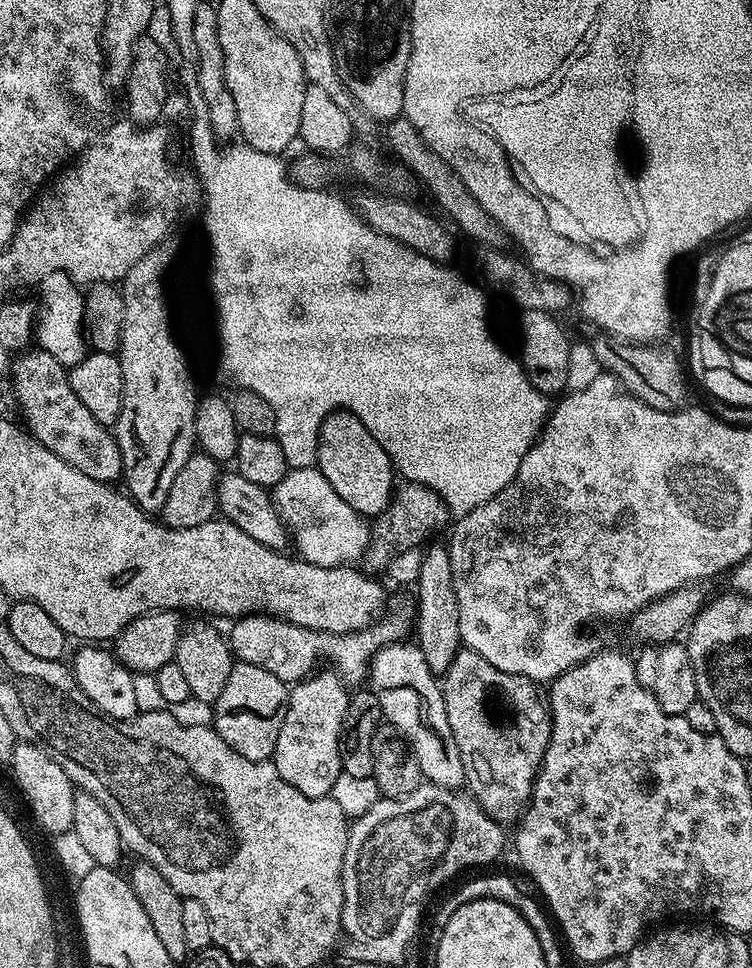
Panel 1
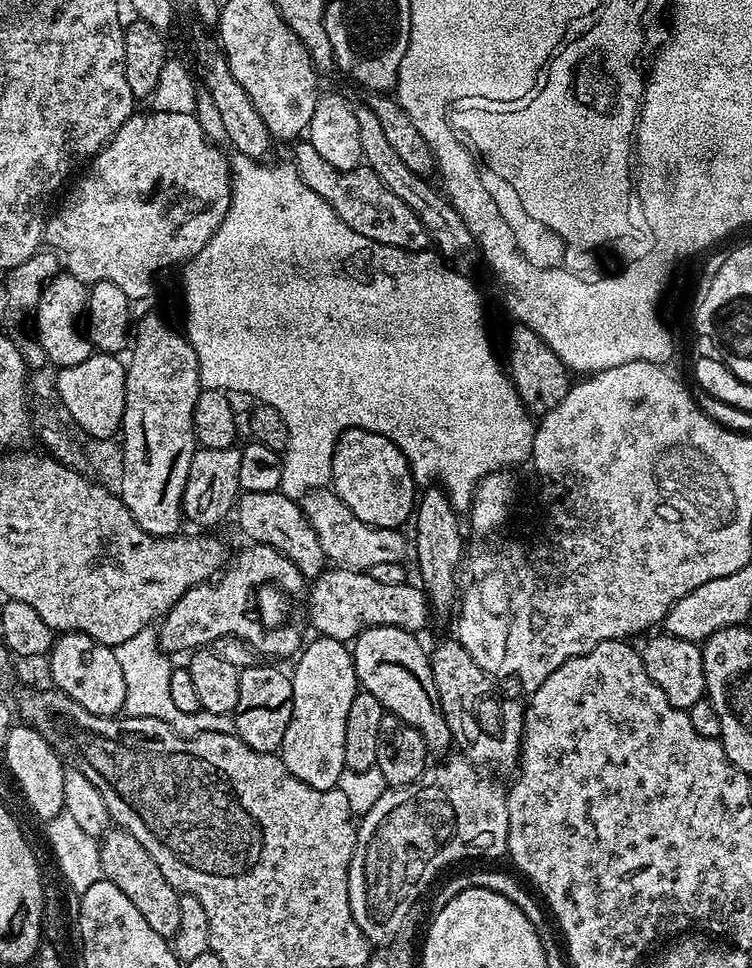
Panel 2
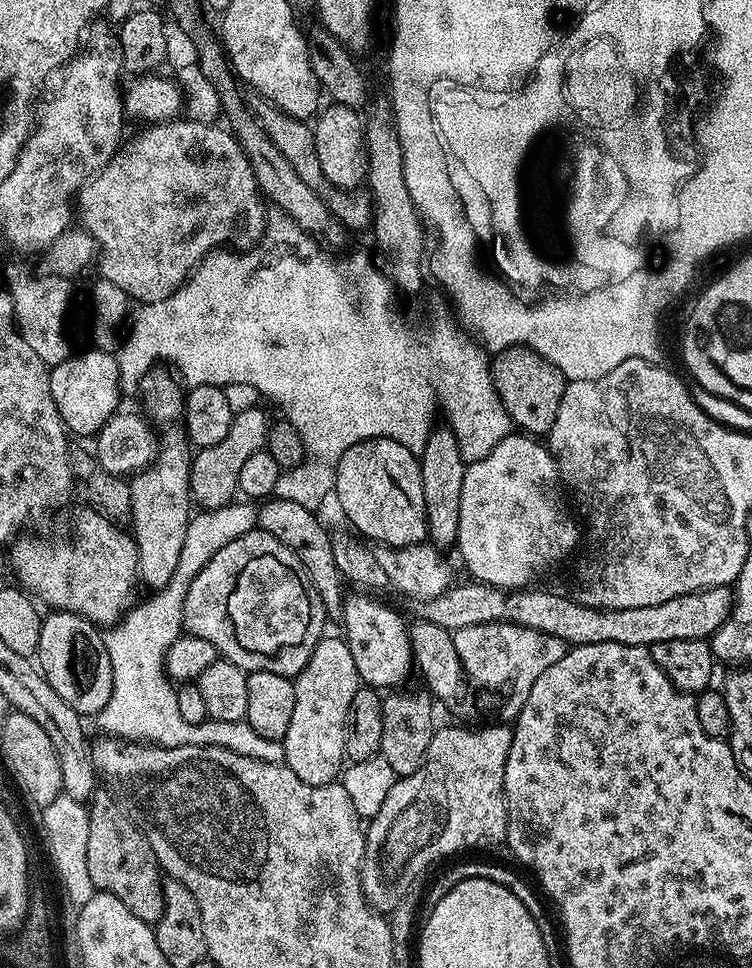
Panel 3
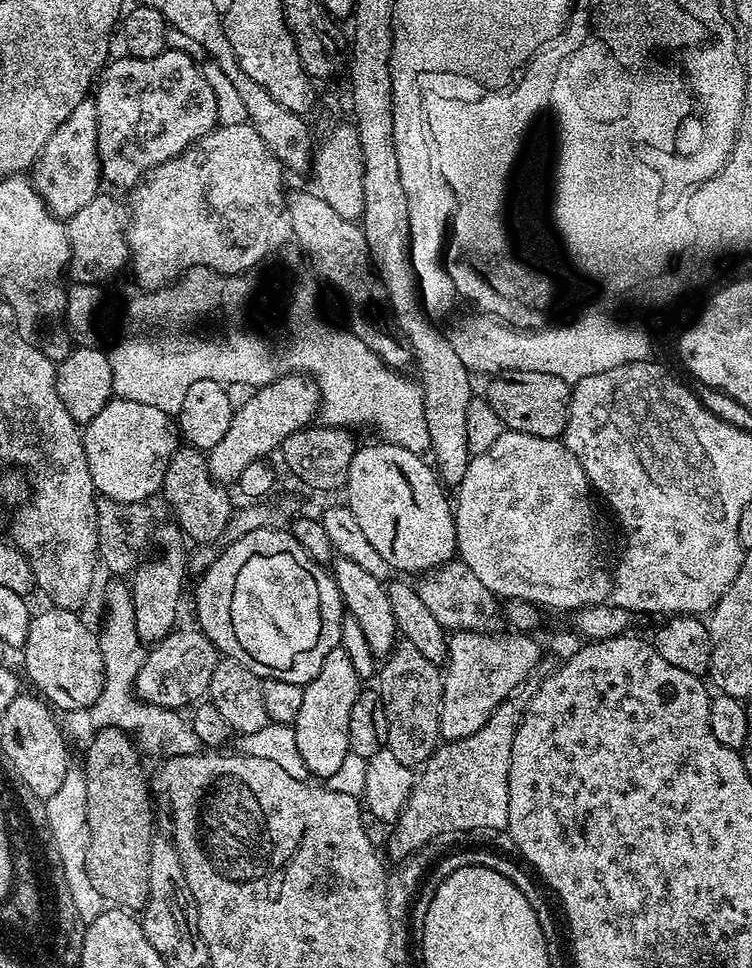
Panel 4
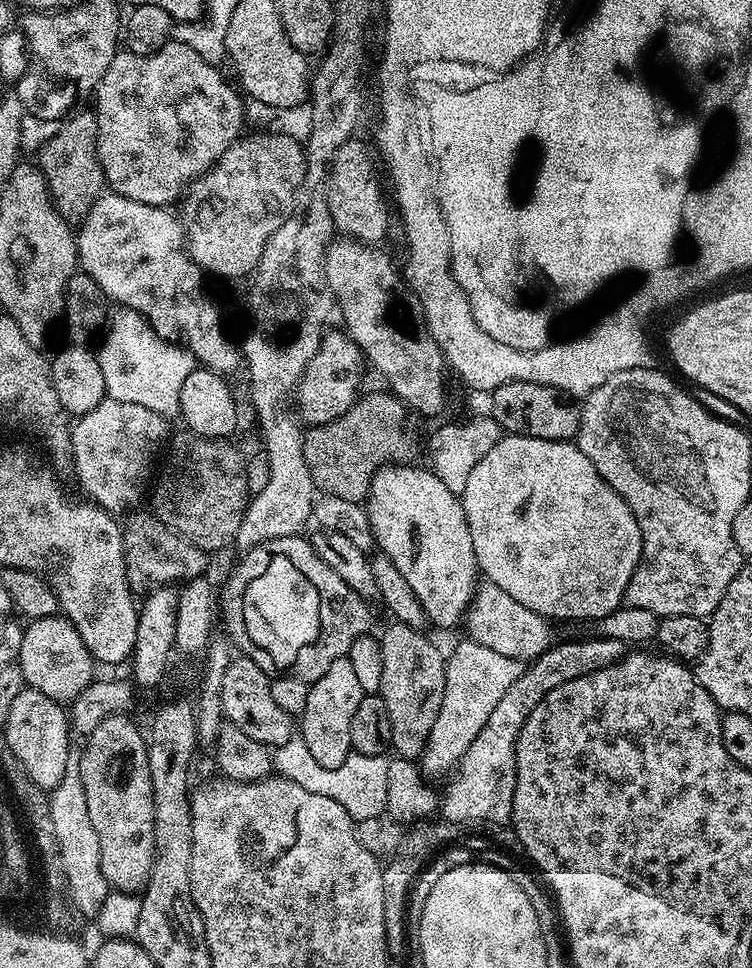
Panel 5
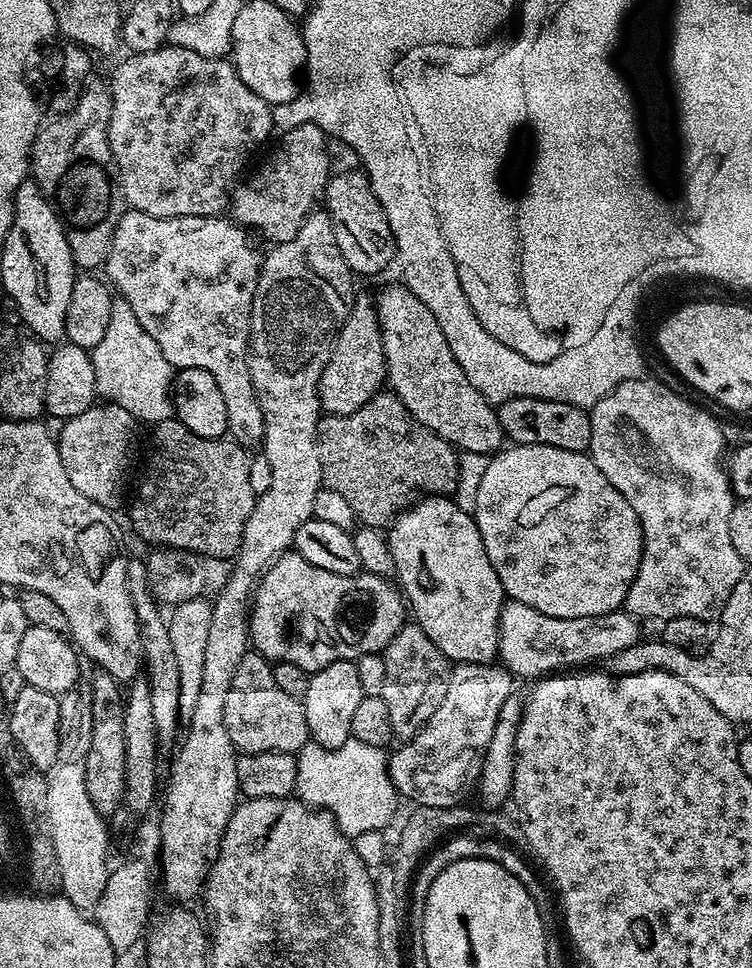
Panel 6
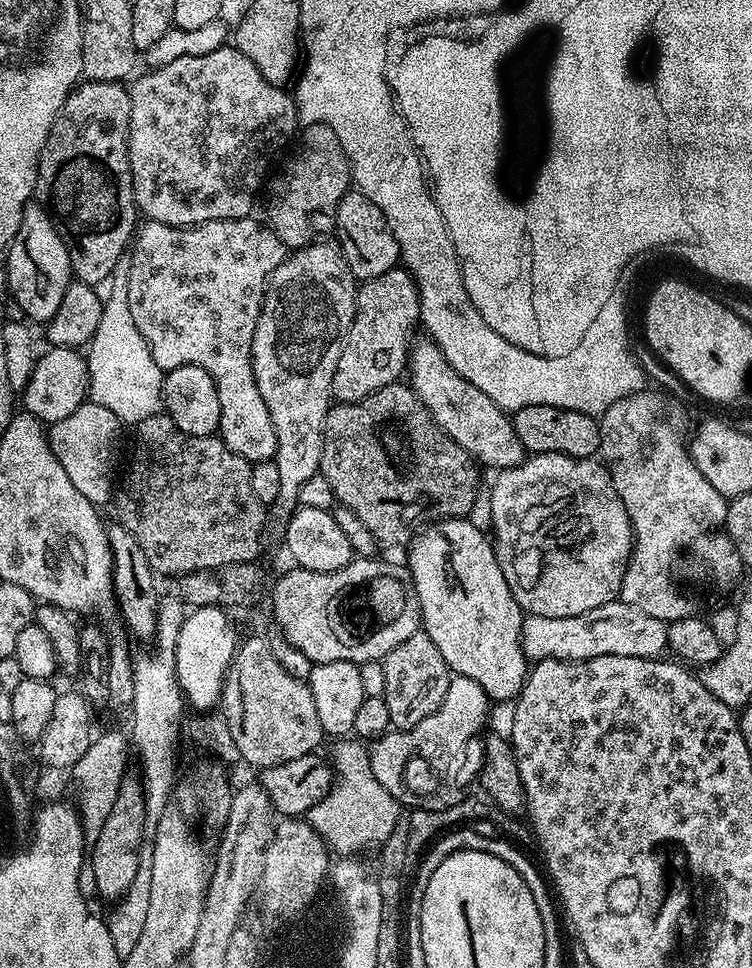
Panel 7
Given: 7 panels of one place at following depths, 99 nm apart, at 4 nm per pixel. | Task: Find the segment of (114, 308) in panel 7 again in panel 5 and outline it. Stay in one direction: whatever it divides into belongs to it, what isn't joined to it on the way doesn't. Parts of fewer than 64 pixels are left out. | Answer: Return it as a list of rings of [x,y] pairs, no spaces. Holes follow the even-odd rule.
[[[129,308],[111,313],[103,340],[98,355],[107,399],[138,402],[138,406],[154,410],[165,420],[175,421],[180,415],[180,387],[194,367],[194,357],[187,347],[161,337],[143,316]]]

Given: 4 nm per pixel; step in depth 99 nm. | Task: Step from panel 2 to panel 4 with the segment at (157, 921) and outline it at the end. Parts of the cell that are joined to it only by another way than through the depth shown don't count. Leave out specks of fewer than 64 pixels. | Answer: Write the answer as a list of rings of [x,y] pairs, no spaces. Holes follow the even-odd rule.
[[[100,730],[82,761],[86,778],[86,818],[90,821],[90,850],[86,850],[86,874],[109,904],[125,910],[143,910],[150,894],[152,849],[152,800],[140,765],[141,749],[131,736]]]

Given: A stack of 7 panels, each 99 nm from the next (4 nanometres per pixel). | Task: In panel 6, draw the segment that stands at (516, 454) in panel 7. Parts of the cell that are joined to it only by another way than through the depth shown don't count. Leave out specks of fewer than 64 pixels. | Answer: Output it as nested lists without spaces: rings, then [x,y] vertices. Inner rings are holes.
[[[402,282],[396,284],[382,289],[374,296],[388,367],[387,387],[404,403],[406,410],[410,410],[419,424],[439,434],[461,453],[476,453],[487,457],[501,451],[505,447],[506,437],[492,401],[473,386],[470,378],[466,378],[462,366],[458,366],[458,358],[454,358],[454,350],[450,350],[450,342],[446,342],[446,334],[442,334],[442,326],[438,326],[438,318],[430,314],[422,298],[418,298],[418,294],[411,292]]]

